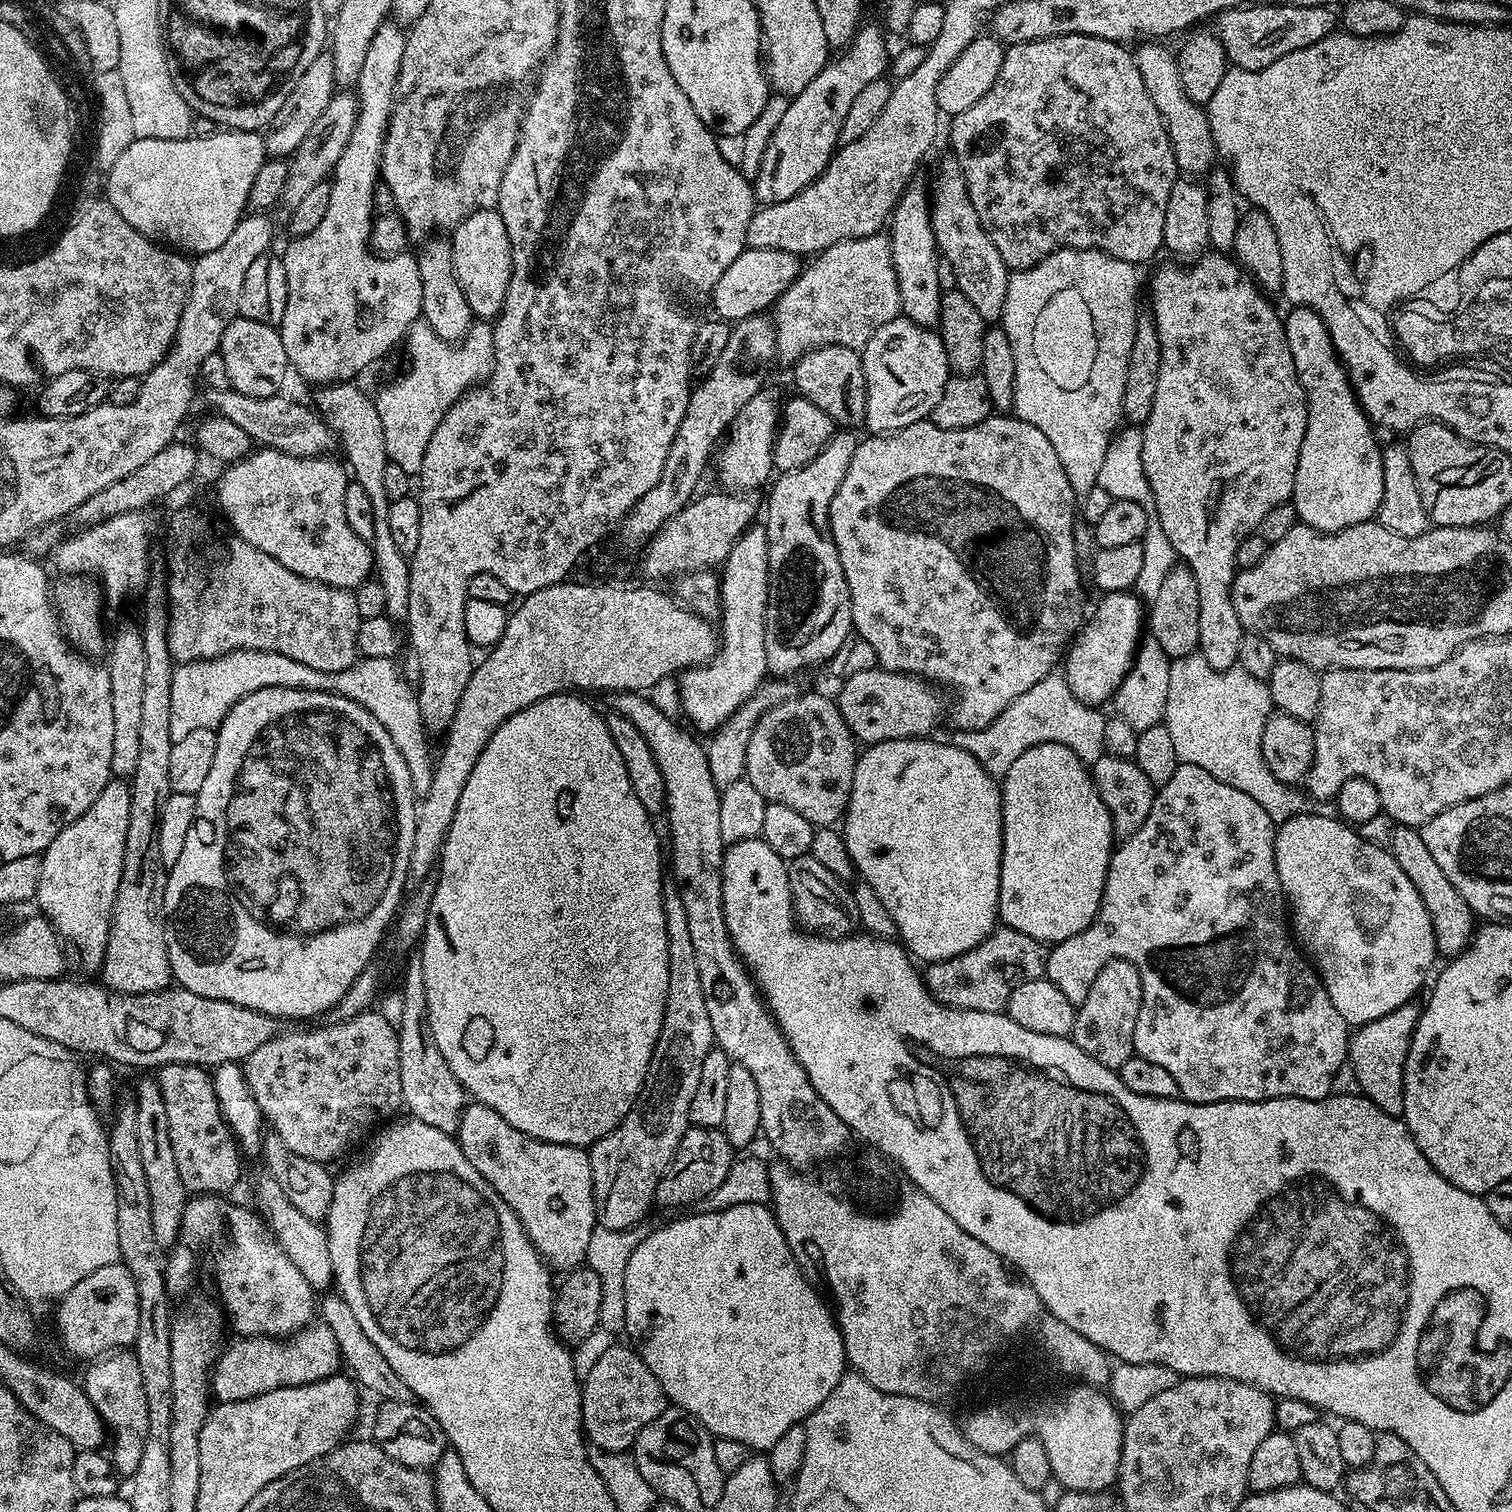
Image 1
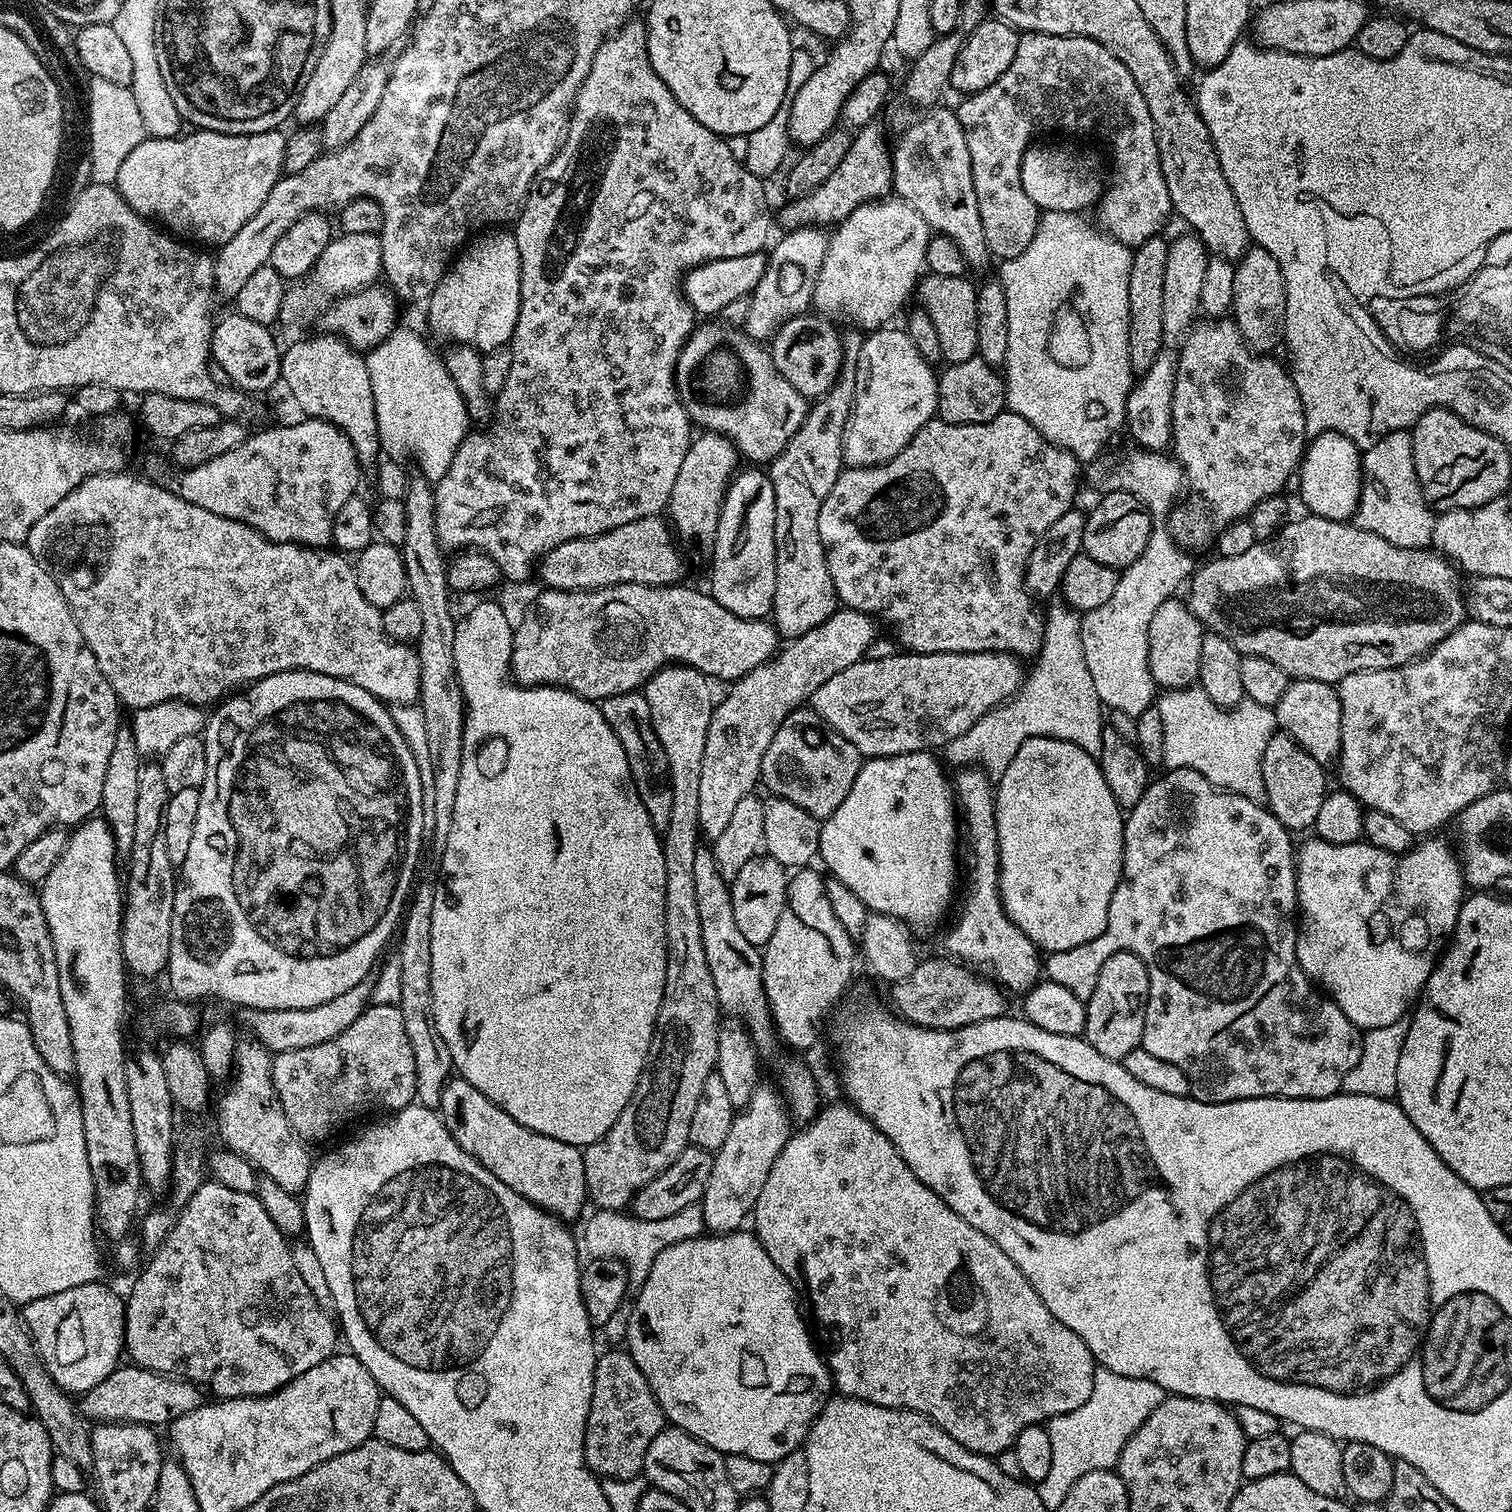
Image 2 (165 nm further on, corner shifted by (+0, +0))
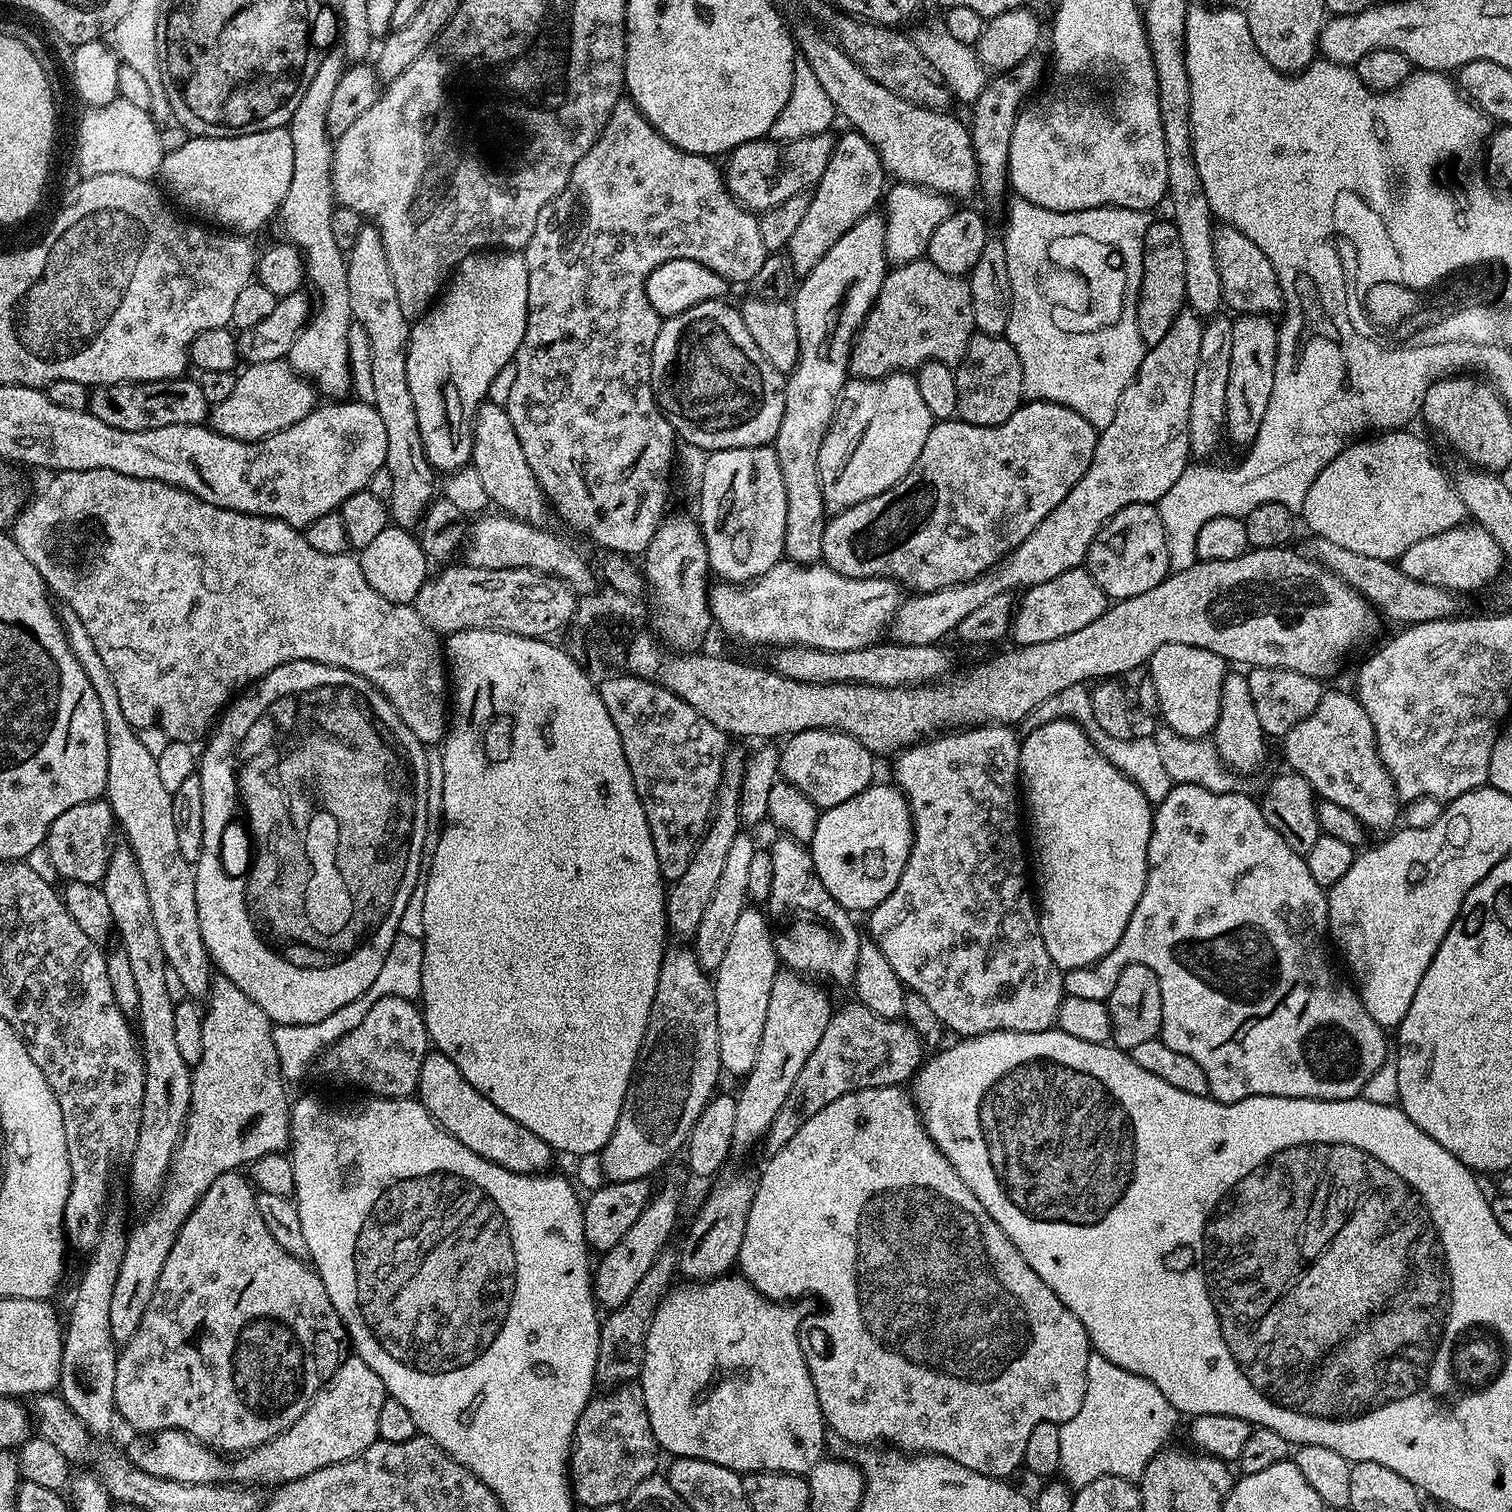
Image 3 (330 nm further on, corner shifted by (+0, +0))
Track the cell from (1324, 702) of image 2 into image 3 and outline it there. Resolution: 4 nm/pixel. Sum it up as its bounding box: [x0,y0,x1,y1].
[1282,691,1402,834]

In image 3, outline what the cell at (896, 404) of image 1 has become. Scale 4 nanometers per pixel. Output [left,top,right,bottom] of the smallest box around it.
[818,371,933,514]

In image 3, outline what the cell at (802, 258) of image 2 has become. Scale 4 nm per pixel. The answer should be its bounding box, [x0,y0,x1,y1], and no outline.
[786,130,886,274]

